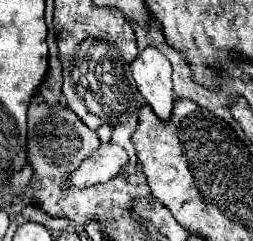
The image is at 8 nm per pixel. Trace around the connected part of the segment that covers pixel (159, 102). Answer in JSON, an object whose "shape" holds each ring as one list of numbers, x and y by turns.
{"shape":[[145,47,131,61,131,71,133,79,137,81,137,89,147,99,151,109,161,119,169,119,173,109,173,85,171,63,167,57,155,47]]}

